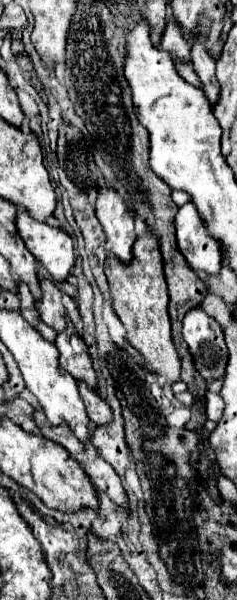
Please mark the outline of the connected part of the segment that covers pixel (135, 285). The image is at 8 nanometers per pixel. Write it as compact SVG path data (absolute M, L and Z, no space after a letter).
M147 228L133 244L131 262L123 264L119 258L109 256L105 260L105 276L109 280L113 308L127 330L127 340L145 358L145 368L157 372L171 382L179 380L181 360L171 340L171 324L167 314L167 284L163 274L163 258L159 252L159 238Z

